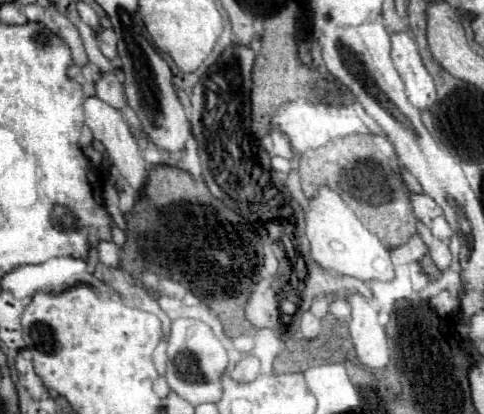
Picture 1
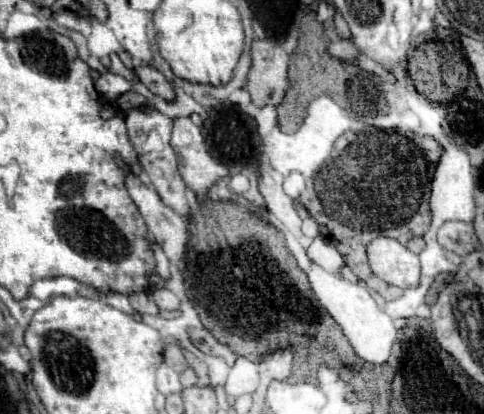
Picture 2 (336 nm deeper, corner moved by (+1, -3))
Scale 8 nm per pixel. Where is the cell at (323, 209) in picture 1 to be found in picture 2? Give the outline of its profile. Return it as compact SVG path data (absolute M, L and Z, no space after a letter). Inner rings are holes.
M376 237L366 247L372 273L396 287L416 287L420 279L418 255L390 237Z

